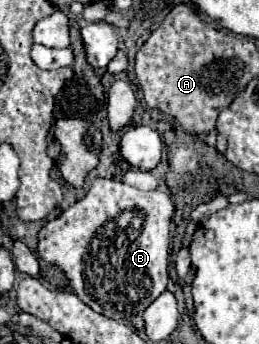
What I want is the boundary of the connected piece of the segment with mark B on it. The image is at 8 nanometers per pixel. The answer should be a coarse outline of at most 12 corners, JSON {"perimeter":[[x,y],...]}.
{"perimeter":[[97,177],[37,253],[125,323],[167,289],[167,193]]}

